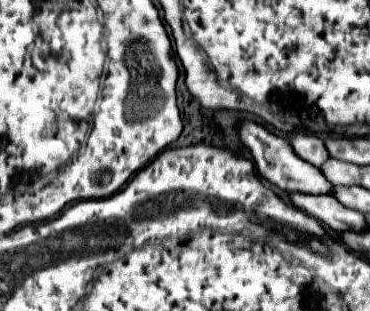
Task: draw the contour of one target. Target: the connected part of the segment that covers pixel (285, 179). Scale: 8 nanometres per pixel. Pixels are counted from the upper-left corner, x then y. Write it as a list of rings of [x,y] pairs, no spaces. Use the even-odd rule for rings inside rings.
[[[239,122],[237,126],[239,132],[239,140],[245,148],[249,148],[253,162],[257,166],[257,172],[261,178],[269,180],[271,184],[279,186],[281,190],[287,192],[305,192],[305,194],[331,194],[327,192],[327,178],[323,178],[323,174],[319,172],[319,168],[315,168],[313,164],[307,164],[305,160],[301,160],[291,146],[287,144],[287,140],[283,140],[281,136],[275,136],[273,132],[269,132],[265,126],[255,124],[255,122]]]

